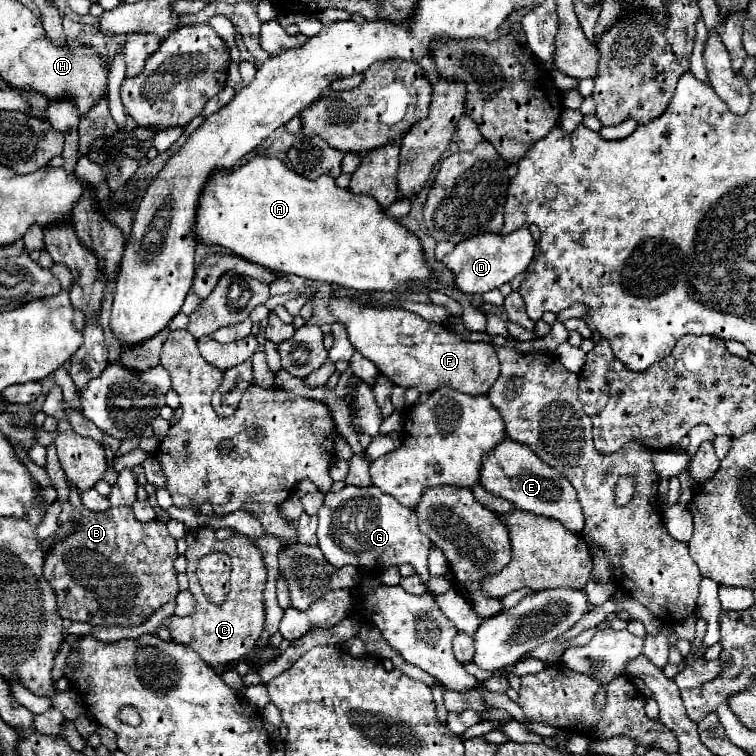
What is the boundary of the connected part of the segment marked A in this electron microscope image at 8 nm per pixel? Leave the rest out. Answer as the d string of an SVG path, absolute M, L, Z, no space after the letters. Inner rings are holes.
M256 156L230 172L214 172L200 196L196 214L196 238L204 244L220 244L226 250L254 264L282 274L296 274L308 280L338 284L356 292L392 292L410 280L430 280L434 268L428 264L422 242L398 220L386 216L368 194L354 194L336 186L332 176L308 180L290 170L278 158Z

